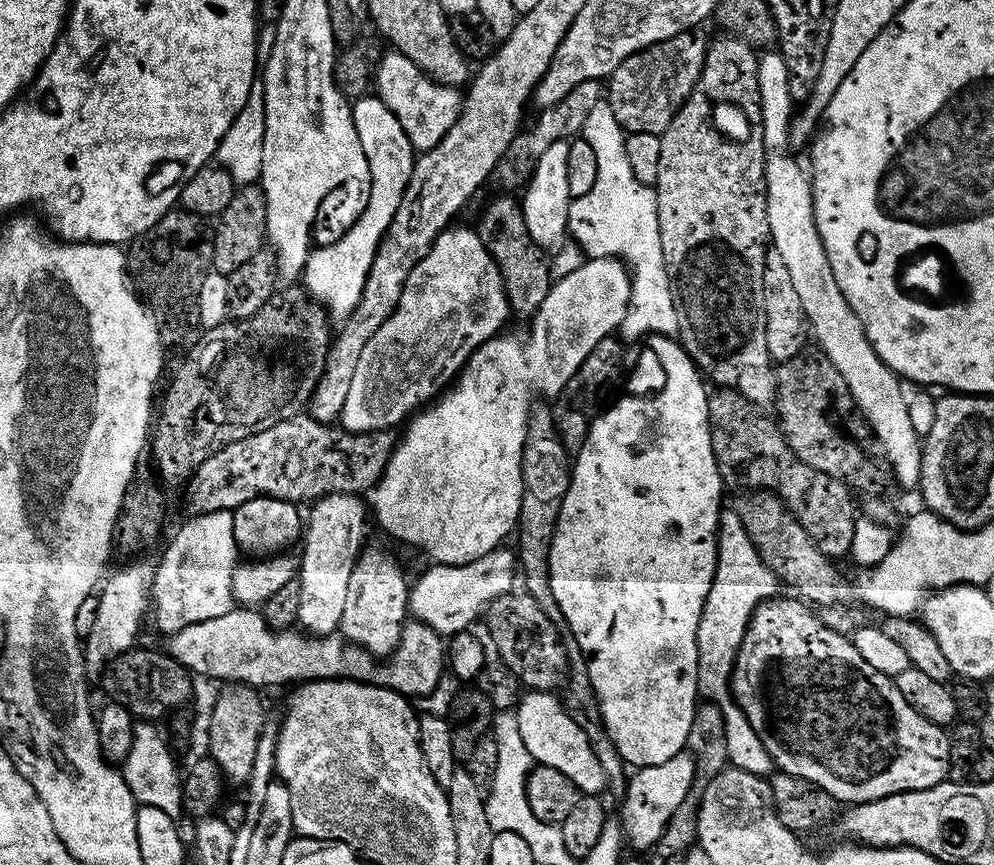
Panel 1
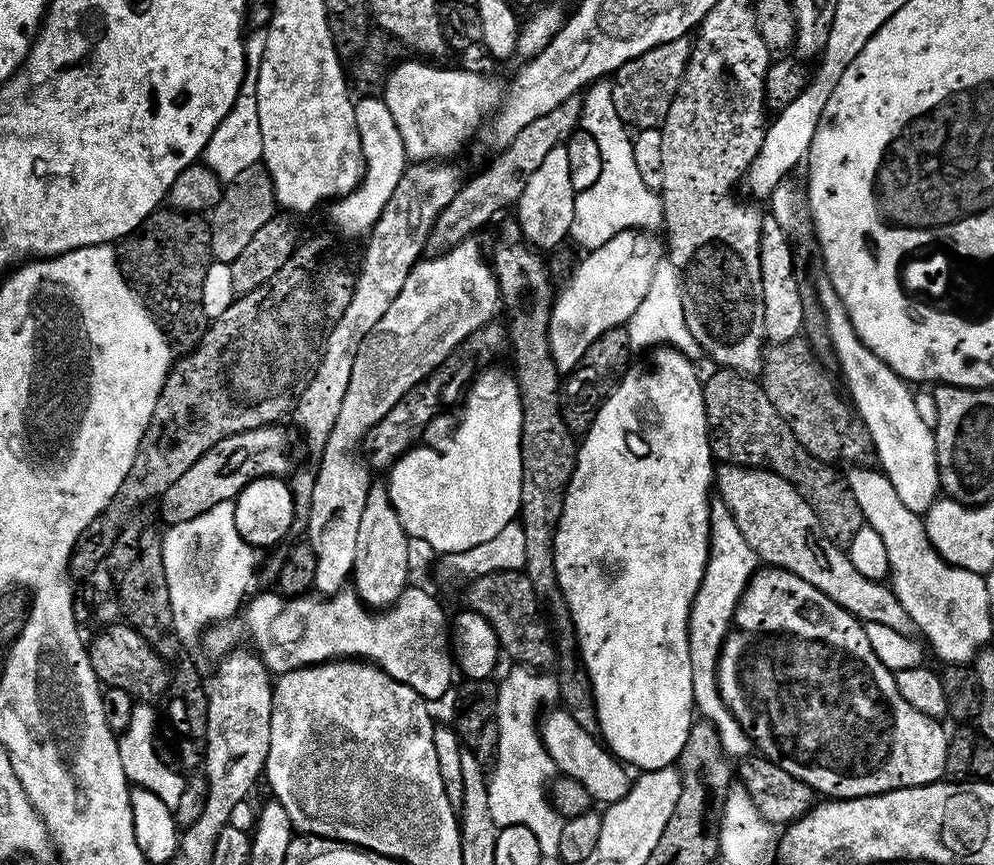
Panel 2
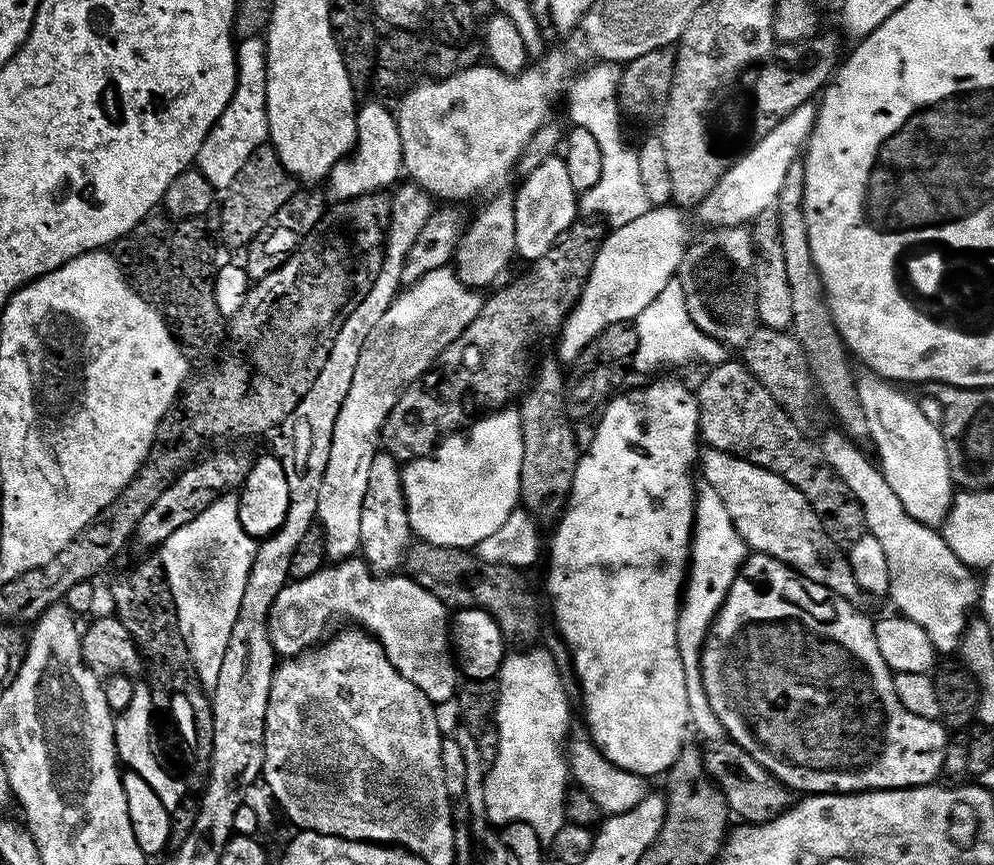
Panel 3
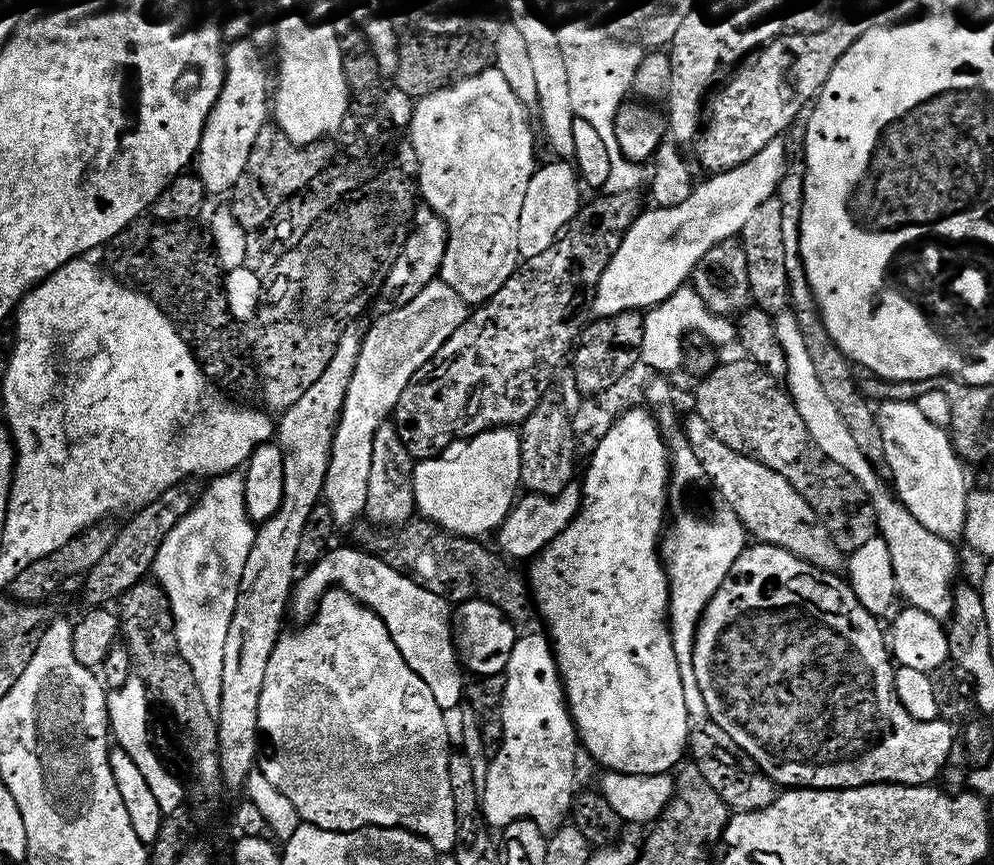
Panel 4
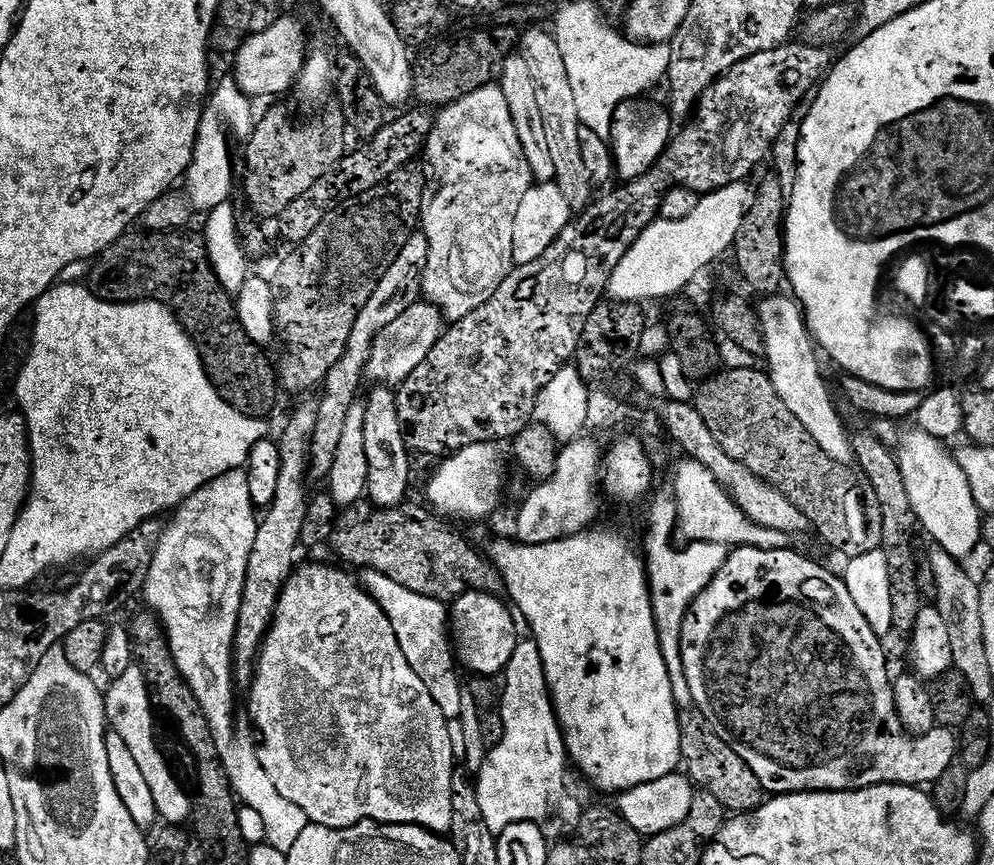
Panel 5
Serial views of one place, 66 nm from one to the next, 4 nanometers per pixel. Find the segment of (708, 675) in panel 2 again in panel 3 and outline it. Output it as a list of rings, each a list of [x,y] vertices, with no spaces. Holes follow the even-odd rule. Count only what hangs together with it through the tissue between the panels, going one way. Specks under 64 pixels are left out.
[[[701,479],[698,484],[698,511],[694,533],[694,551],[690,561],[690,571],[682,597],[682,607],[678,618],[678,650],[682,650],[682,670],[686,670],[686,695],[690,698],[690,720],[705,736],[705,741],[720,742],[726,733],[718,714],[710,706],[706,696],[706,686],[702,678],[702,654],[712,633],[712,623],[722,610],[738,574],[744,569],[744,562],[750,555],[747,542],[738,534],[726,502],[718,498],[714,486]]]

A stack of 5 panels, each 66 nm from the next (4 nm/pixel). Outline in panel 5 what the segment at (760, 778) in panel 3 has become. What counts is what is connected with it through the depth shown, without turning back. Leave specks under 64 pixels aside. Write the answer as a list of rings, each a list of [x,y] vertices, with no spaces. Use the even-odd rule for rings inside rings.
[[[699,710],[691,711],[680,712],[680,754],[683,767],[693,785],[714,794],[714,798],[718,798],[718,802],[722,802],[729,813],[753,812],[766,799],[762,782],[758,782],[758,774],[754,774],[754,770],[742,762],[742,758],[727,740],[718,738],[716,731],[708,725],[708,719]]]

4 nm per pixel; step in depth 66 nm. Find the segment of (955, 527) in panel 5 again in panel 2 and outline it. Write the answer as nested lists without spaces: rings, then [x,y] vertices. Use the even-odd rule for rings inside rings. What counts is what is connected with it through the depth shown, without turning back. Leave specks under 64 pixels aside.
[[[826,276],[820,277],[816,300],[827,318],[832,351],[835,359],[840,359],[844,380],[848,383],[847,395],[850,400],[852,395],[851,403],[859,419],[860,416],[864,419],[864,424],[876,443],[876,452],[880,455],[879,467],[910,510],[927,514],[942,496],[935,431],[926,426],[926,422],[922,422],[922,418],[919,417],[913,389],[858,338],[838,292]]]

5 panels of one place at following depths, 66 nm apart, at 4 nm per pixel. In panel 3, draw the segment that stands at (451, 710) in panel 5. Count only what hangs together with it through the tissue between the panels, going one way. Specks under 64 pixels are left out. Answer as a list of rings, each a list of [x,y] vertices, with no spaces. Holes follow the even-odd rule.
[[[363,557],[337,561],[327,565],[318,574],[308,579],[290,582],[275,599],[268,618],[271,644],[282,658],[300,656],[301,653],[317,647],[325,639],[325,632],[334,616],[356,622],[369,635],[373,635],[384,648],[391,664],[437,706],[455,699],[460,688],[460,672],[451,647],[450,610],[434,593],[426,590],[415,579],[402,574],[382,577],[372,571]]]

